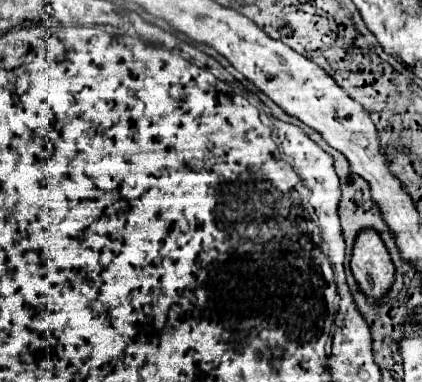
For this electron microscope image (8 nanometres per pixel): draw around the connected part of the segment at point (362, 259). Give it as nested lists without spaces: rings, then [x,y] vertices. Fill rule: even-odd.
[[[360,230],[350,266],[360,290],[372,298],[380,298],[394,282],[394,264],[376,230]]]

